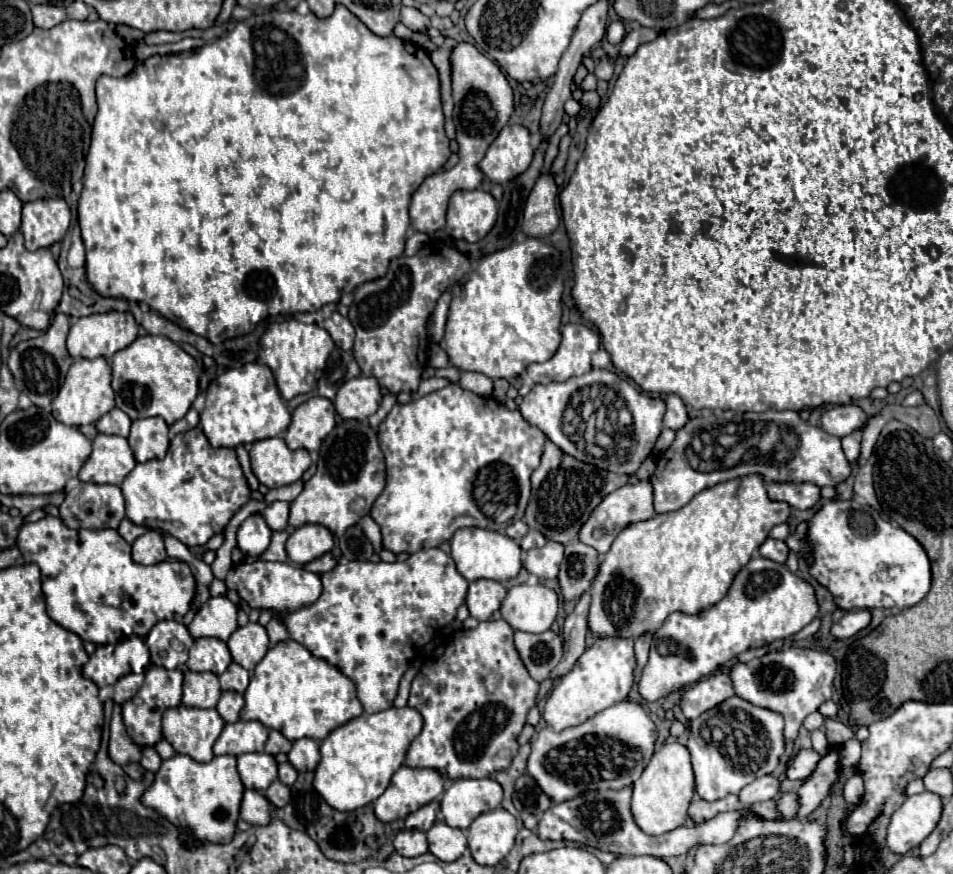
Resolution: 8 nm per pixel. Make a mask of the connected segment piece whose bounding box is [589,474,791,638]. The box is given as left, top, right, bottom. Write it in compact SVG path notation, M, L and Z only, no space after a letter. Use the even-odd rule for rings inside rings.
M747 474L743 478L733 478L733 480L727 480L727 482L721 482L721 484L715 484L711 488L705 488L701 490L689 504L685 504L683 508L675 510L675 512L667 512L667 514L655 514L653 518L649 520L643 520L643 522L631 522L631 526L625 526L621 530L621 534L615 538L615 542L611 544L611 550L603 556L603 562L599 566L599 574L595 576L595 582L591 586L591 608L589 608L589 628L595 636L599 638L607 638L607 636L621 636L621 638L637 638L639 634L647 632L647 630L657 630L663 620L673 614L673 612L685 612L685 614L697 614L701 610L707 610L711 608L713 604L717 604L729 590L735 574L749 562L751 554L755 552L755 548L759 548L765 538L769 536L769 530L777 524L783 524L787 522L791 514L791 506L787 506L787 502L775 502L771 498L767 498L767 488L765 488L765 482L763 478L759 478L759 474Z

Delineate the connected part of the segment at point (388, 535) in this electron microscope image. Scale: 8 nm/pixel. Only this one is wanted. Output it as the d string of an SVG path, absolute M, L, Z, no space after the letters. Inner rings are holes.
M449 384L449 386L445 386L445 388L437 390L437 392L431 392L431 394L421 396L421 398L415 398L415 400L411 400L407 404L399 404L397 402L391 408L391 412L387 414L387 418L379 424L379 444L381 444L381 450L385 454L385 464L387 464L387 486L381 492L381 496L375 500L375 504L371 508L371 518L379 524L381 534L383 534L383 546L387 550L391 550L393 554L399 554L399 552L413 554L415 550L433 548L433 546L439 546L439 544L451 540L451 536L461 526L479 526L479 528L505 532L505 528L511 522L521 520L523 514L525 514L527 502L529 502L529 494L531 494L531 480L529 478L531 478L531 472L539 466L539 458L543 454L543 444L545 444L545 434L537 426L531 426L519 414L517 408L509 410L505 404L497 402L491 396L479 396L479 394L473 394L469 390L463 390L457 384Z

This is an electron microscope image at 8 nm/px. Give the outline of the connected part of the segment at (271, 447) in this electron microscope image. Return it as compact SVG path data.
M265 438L253 442L251 470L267 488L279 488L297 482L311 466L307 450L289 450L283 438Z

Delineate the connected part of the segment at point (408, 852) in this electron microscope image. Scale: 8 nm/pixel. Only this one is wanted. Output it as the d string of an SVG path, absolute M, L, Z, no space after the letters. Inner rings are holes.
M401 830L395 836L393 846L401 856L421 856L427 852L427 838L419 830Z

